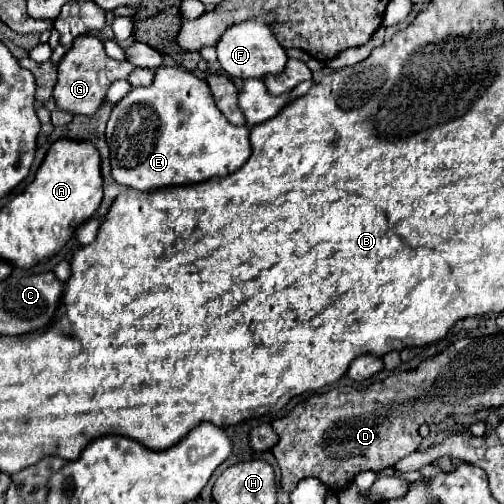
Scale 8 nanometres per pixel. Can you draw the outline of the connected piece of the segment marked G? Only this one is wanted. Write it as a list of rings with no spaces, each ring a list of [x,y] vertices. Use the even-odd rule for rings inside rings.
[[[80,35],[74,39],[72,49],[66,51],[58,63],[58,81],[54,85],[54,101],[58,109],[74,115],[94,115],[104,103],[108,87],[116,79],[128,79],[136,67],[126,61],[114,61],[104,53],[104,45],[94,35]]]

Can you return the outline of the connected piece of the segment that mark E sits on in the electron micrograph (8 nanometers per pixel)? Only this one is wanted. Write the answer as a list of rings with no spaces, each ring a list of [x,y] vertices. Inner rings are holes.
[[[158,67],[152,85],[134,87],[112,109],[106,127],[112,177],[140,191],[224,177],[238,171],[250,157],[248,135],[248,127],[234,127],[224,119],[204,79],[180,67]]]

